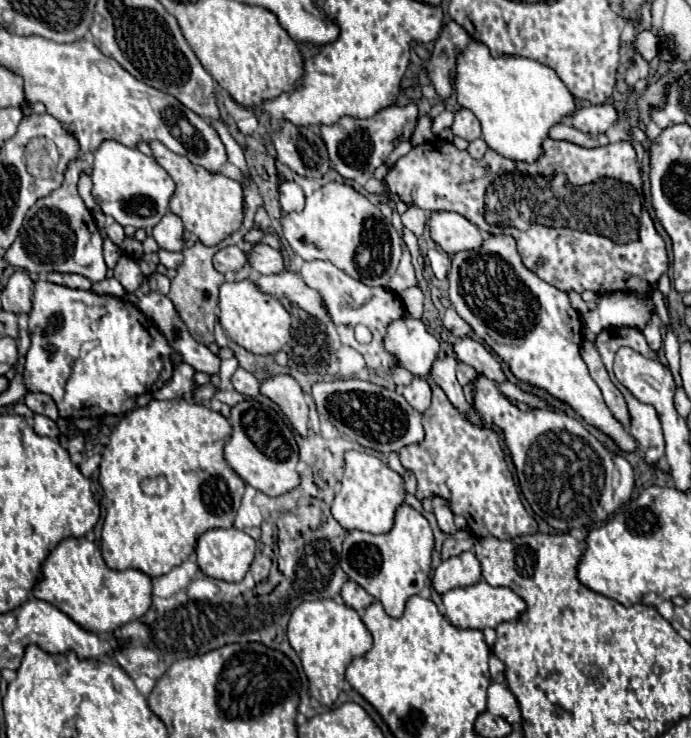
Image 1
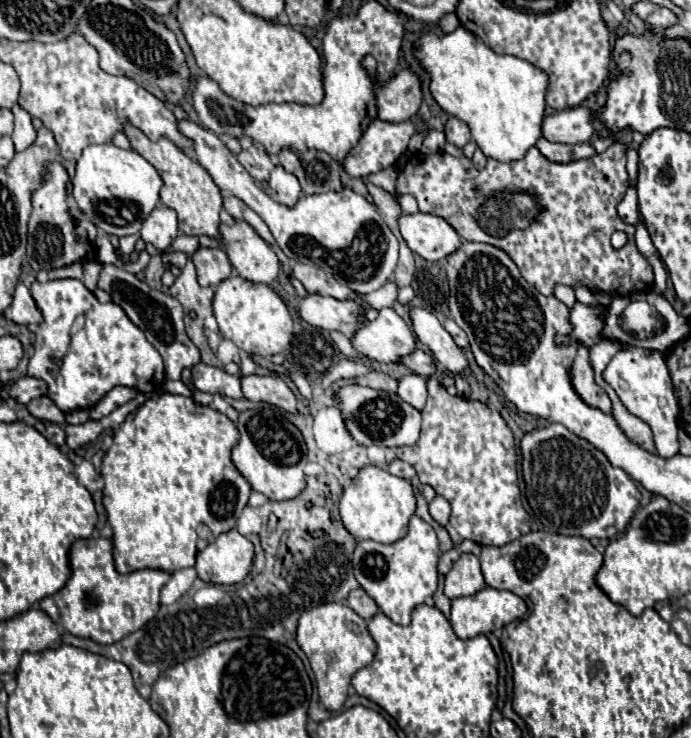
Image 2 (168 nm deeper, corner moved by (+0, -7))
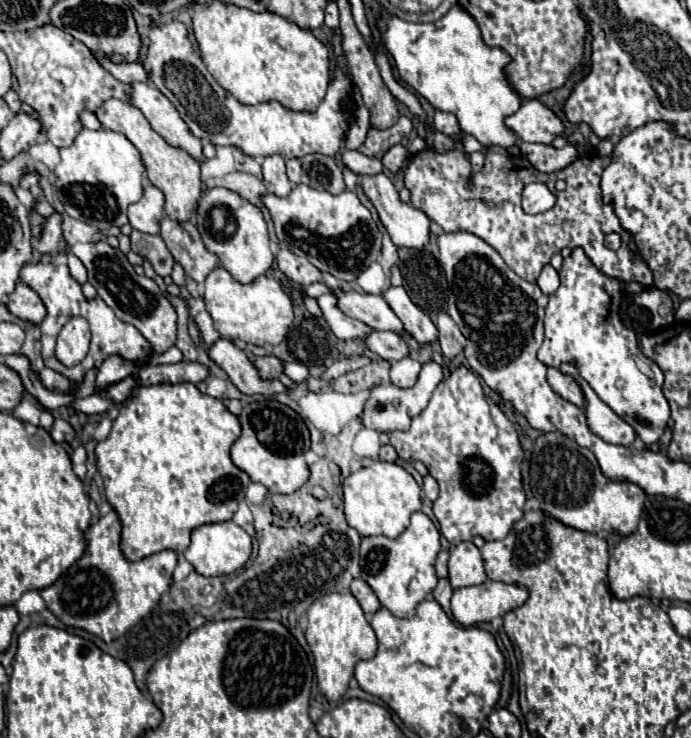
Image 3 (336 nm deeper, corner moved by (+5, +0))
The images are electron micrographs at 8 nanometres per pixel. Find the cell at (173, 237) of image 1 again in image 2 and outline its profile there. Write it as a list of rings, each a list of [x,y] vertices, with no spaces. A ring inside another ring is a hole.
[[[158,206],[146,220],[142,226],[142,240],[152,244],[156,250],[164,252],[170,248],[170,244],[176,240],[178,236],[178,220],[176,220],[176,212],[166,208],[166,206]]]

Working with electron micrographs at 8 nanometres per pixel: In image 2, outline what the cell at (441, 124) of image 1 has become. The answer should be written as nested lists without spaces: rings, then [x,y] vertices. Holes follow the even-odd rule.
[[[430,130],[428,136],[424,138],[422,152],[424,152],[424,154],[440,152],[440,150],[444,150],[444,144],[446,144],[446,134],[444,134],[442,130]]]

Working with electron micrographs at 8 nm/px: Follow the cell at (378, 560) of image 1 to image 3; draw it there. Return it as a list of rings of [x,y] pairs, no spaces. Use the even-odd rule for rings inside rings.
[[[413,513],[411,525],[397,537],[363,537],[361,541],[361,577],[395,617],[413,617],[415,607],[435,589],[435,557],[441,551],[441,535],[425,513]]]

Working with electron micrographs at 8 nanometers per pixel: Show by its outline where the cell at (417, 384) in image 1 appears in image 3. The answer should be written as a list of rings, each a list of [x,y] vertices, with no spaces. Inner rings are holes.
[[[407,357],[407,359],[399,359],[395,363],[391,363],[391,383],[395,383],[397,387],[413,387],[417,383],[421,371],[421,363]]]

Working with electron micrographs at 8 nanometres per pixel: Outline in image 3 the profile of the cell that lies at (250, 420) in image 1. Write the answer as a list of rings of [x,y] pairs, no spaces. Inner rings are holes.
[[[255,401],[243,407],[239,415],[243,433],[231,447],[233,463],[245,471],[251,481],[265,485],[271,493],[293,493],[309,479],[305,451],[309,449],[309,429],[303,419],[279,401]]]

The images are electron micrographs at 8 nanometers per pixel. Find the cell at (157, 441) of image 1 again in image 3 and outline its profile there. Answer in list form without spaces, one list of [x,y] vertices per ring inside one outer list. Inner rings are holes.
[[[193,383],[137,387],[121,405],[109,437],[97,443],[97,467],[103,475],[105,497],[117,511],[123,531],[121,549],[129,561],[139,561],[153,553],[173,549],[177,553],[189,547],[189,535],[205,523],[229,521],[237,505],[245,499],[249,475],[237,469],[229,457],[231,445],[241,435],[239,419],[221,399],[201,393]]]

